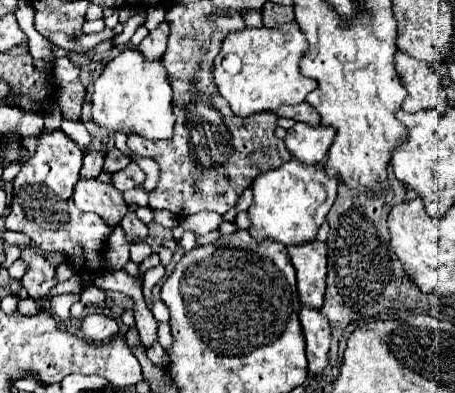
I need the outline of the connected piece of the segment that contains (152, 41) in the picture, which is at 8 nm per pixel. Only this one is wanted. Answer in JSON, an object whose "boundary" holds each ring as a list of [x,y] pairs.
{"boundary":[[[161,23],[157,29],[153,29],[141,43],[139,43],[139,51],[143,53],[143,57],[147,61],[153,61],[153,59],[161,59],[163,53],[165,53],[165,47],[167,47],[167,37],[169,37],[169,27],[167,23]]]}

